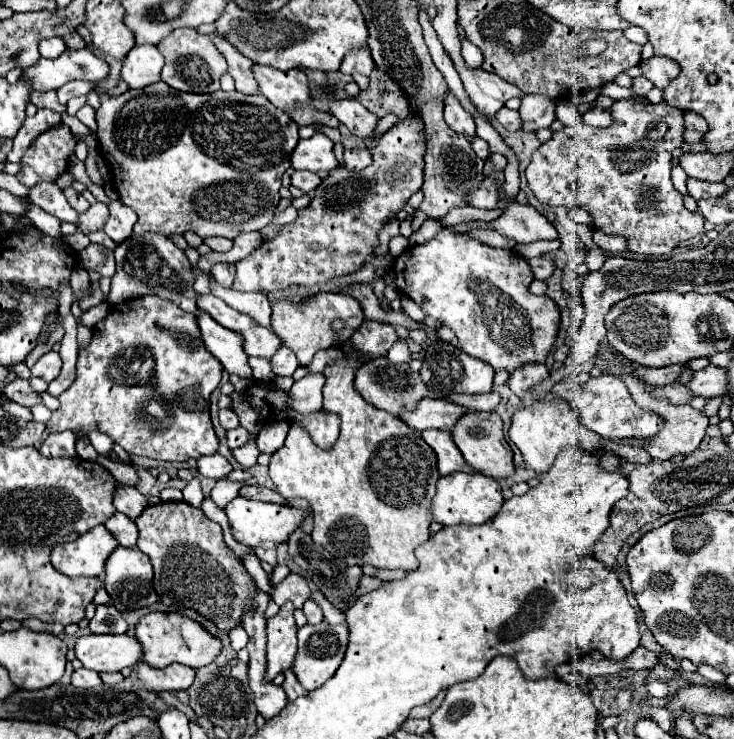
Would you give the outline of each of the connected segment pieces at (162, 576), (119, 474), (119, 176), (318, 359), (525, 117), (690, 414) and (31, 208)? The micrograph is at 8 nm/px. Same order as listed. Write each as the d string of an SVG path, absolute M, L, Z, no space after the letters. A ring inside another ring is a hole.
M186 501L180 503L156 503L148 505L142 515L136 519L140 537L138 549L144 551L154 567L154 589L164 605L188 607L198 611L200 615L212 619L224 633L230 633L240 621L242 613L248 607L248 599L254 597L256 585L252 583L250 573L244 569L242 561L226 547L222 539L222 529L218 523L210 521L202 509L188 505Z
M100 455L98 459L96 459L102 467L106 467L120 483L124 483L124 485L130 485L130 487L136 487L138 483L140 483L140 477L138 477L138 473L136 473L136 469L132 467L132 465L122 465L122 463L114 463L114 461L110 461L110 459L106 459L104 455Z
M158 81L154 85L148 85L144 89L128 89L126 93L118 95L118 97L108 97L108 95L100 95L100 109L96 111L96 121L98 121L98 143L100 143L100 153L102 157L110 163L112 167L112 183L116 185L122 203L128 205L136 215L136 235L144 235L144 233L160 233L160 235L184 235L186 231L194 231L196 235L204 237L226 237L226 239L234 239L244 231L260 231L262 227L266 227L272 221L272 215L276 211L276 205L280 201L278 189L280 189L280 179L282 173L290 167L290 155L298 143L298 125L284 115L284 111L276 111L276 107L272 107L272 103L268 103L268 99L264 99L264 95L240 95L238 91L226 93L226 91L216 91L216 93L208 93L208 95L196 95L196 93L182 93L176 91L172 87L168 87L164 81ZM232 181L242 181L242 183L262 183L264 191L268 193L268 199L264 195L264 199L250 199L250 195L232 195L232 185L222 185L222 183L232 183Z
M334 347L324 349L324 351L318 351L318 353L314 355L312 363L306 365L306 369L308 369L310 373L318 373L318 371L322 373L324 367L326 367L326 363L330 363L330 359L336 359L336 357L340 357L340 355L342 355L342 351L340 351L340 349L334 349Z
M526 95L518 109L524 131L538 131L542 127L550 127L556 119L554 103L544 95Z
M596 355L596 367L604 373L614 373L614 375L620 375L630 391L630 397L632 401L636 403L638 407L643 410L650 411L660 415L664 421L665 425L663 429L650 441L650 445L646 447L646 451L654 457L654 459L662 459L662 461L670 461L674 455L690 455L692 451L696 451L696 447L700 445L700 441L704 439L704 433L706 433L706 427L708 427L708 417L700 415L700 411L692 409L690 405L672 405L668 403L668 399L658 399L656 395L652 395L650 391L646 391L634 377L630 371L626 371L620 363L608 363L604 359L600 359Z
M22 199L22 201L28 205L26 217L30 217L30 219L34 221L34 225L36 225L42 233L46 233L46 235L50 235L50 237L54 237L54 239L60 239L60 235L62 235L62 233L60 233L60 221L58 221L54 215L42 211L40 207L32 205L28 199Z

